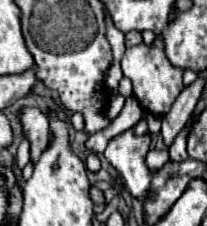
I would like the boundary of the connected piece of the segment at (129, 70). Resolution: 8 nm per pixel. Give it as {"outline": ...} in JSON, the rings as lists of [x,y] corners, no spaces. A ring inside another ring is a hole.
{"outline":[[[154,40],[152,46],[146,44],[138,44],[126,50],[124,58],[122,58],[122,72],[124,76],[128,76],[132,80],[134,86],[134,96],[140,102],[142,110],[148,114],[156,114],[156,116],[164,116],[170,106],[174,104],[174,100],[178,98],[178,94],[182,92],[184,84],[182,84],[182,68],[174,68],[168,60],[166,54],[162,52],[162,40]]]}

